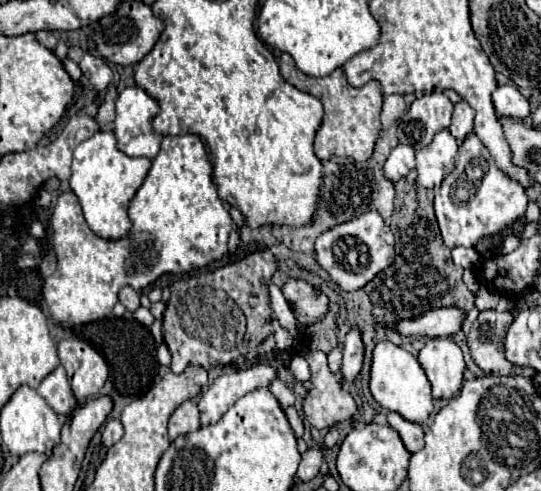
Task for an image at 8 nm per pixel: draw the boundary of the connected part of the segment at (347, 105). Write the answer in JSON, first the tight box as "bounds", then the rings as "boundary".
{"bounds":[279,53,383,161],"boundary":[[[281,53],[279,67],[281,67],[281,75],[285,77],[287,83],[295,85],[303,93],[311,93],[325,107],[323,123],[321,123],[321,127],[315,135],[315,143],[313,143],[315,155],[321,161],[327,161],[329,157],[335,157],[335,155],[337,157],[347,155],[347,157],[353,157],[355,161],[367,161],[373,153],[373,145],[375,145],[377,135],[381,131],[379,111],[381,111],[383,95],[381,95],[381,87],[377,85],[377,81],[369,81],[359,89],[349,87],[342,68],[335,69],[333,73],[322,78],[307,77],[305,73],[301,73],[297,69],[293,57],[287,53]]]}

